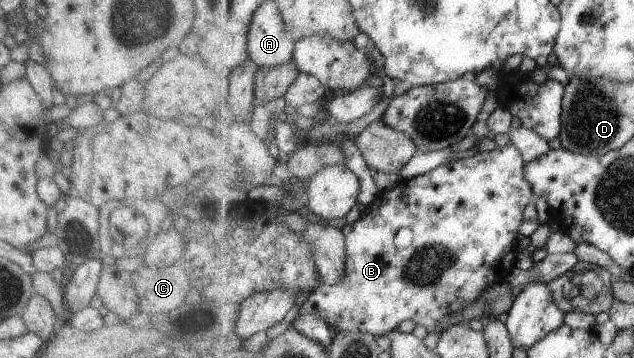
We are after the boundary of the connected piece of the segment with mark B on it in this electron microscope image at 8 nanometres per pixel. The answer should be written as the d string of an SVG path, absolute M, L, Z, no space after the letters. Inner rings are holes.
M505 145L504 147L496 147L489 152L477 152L469 158L461 158L449 163L445 163L436 169L433 169L426 175L411 179L409 181L400 179L399 182L389 189L381 192L377 200L368 208L367 213L355 221L353 225L346 224L342 229L346 236L346 269L345 279L336 285L327 285L327 283L320 283L319 287L315 289L308 297L302 300L300 306L300 313L306 315L317 315L321 317L326 323L331 325L336 331L359 331L371 333L375 336L388 335L391 331L399 328L401 323L411 320L416 325L423 326L427 333L441 333L439 332L439 321L445 315L453 315L469 305L473 305L479 297L482 297L487 291L487 287L491 285L505 282L507 275L513 271L518 263L518 256L521 250L519 249L519 227L525 221L525 209L527 205L535 198L533 187L525 177L526 162L523 158L522 152L514 145ZM401 229L411 229L414 235L412 243L399 249L395 247L393 239Z

